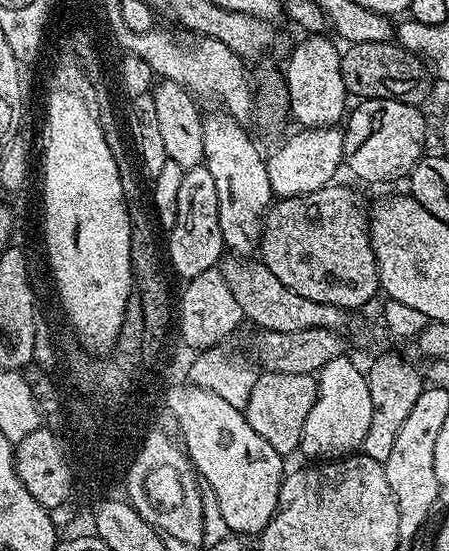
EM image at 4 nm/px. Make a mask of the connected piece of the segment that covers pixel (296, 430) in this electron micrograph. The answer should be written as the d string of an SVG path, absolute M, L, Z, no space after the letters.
M262 372L254 379L250 399L246 401L244 413L252 432L263 440L268 440L272 448L283 456L289 456L302 445L304 424L312 404L316 404L318 379L314 374L285 374L284 372Z

